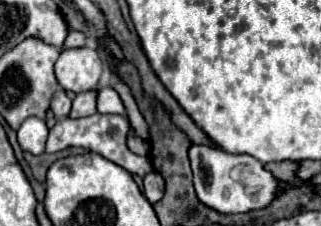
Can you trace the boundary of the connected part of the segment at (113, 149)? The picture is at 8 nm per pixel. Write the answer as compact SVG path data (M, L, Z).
M96 112L96 114L84 116L84 118L64 118L64 120L58 120L56 126L50 130L46 152L60 152L60 150L70 148L70 146L86 148L86 150L92 150L92 152L112 160L114 164L122 166L130 174L138 174L144 178L146 174L152 172L152 162L150 162L150 158L142 158L142 156L128 150L128 144L126 144L128 134L130 134L130 122L126 116Z

